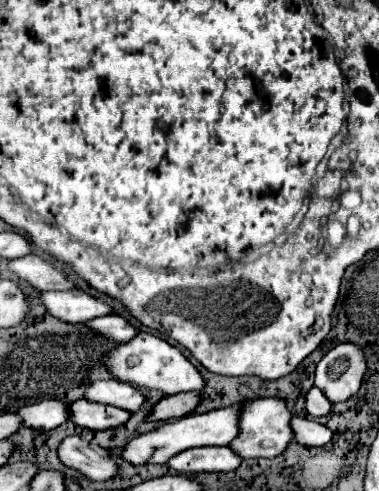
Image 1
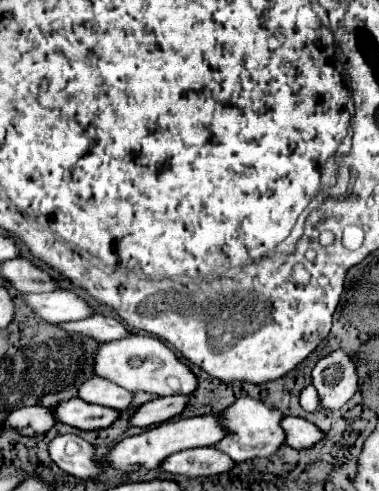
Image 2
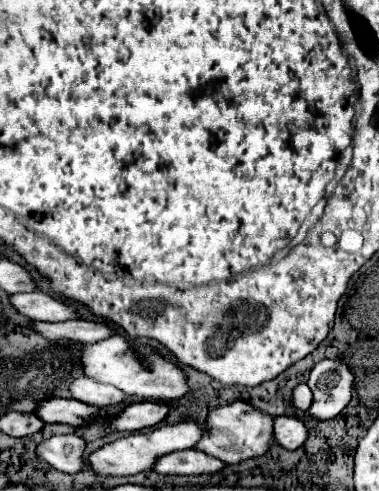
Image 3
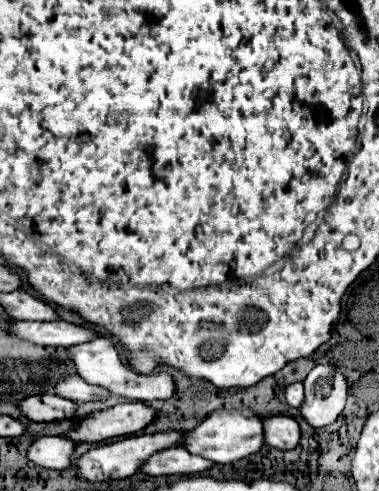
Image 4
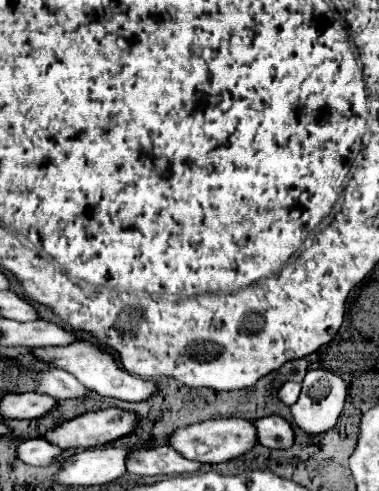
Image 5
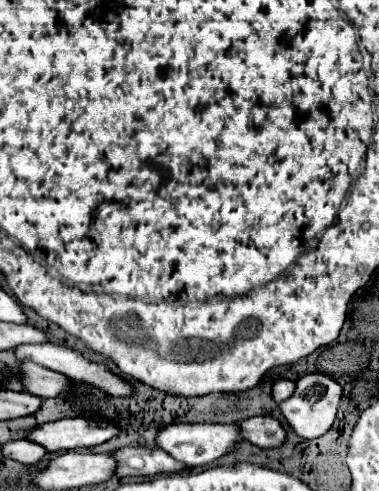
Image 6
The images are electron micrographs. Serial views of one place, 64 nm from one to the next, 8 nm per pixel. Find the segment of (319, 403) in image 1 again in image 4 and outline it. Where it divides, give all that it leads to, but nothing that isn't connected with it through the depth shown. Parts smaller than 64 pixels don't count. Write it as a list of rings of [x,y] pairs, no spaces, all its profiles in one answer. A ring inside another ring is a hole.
[[[300,382],[290,384],[290,386],[286,388],[286,402],[288,402],[290,406],[294,406],[294,408],[300,408],[300,404],[304,402],[304,386],[302,386]]]

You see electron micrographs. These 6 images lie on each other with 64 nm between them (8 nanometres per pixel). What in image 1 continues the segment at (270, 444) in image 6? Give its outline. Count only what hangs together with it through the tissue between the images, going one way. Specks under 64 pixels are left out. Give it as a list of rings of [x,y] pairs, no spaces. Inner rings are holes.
[[[298,416],[292,418],[292,428],[296,434],[296,442],[304,446],[326,446],[334,436],[334,432],[328,426]]]

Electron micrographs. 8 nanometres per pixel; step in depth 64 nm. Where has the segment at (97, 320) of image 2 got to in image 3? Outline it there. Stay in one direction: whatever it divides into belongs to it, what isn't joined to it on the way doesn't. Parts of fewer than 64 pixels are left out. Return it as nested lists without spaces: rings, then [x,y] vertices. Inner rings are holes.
[[[66,320],[66,322],[34,322],[32,328],[36,332],[40,332],[42,336],[46,336],[48,340],[74,340],[74,342],[84,342],[84,344],[92,344],[92,342],[100,342],[108,336],[116,334],[116,328],[112,328],[106,322],[92,322],[92,320]]]

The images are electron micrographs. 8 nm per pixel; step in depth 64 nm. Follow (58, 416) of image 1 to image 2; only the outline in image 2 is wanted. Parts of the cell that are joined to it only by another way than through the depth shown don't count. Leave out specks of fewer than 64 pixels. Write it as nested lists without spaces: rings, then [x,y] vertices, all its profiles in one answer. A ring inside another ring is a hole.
[[[28,406],[10,412],[4,424],[6,428],[16,428],[26,436],[36,436],[36,434],[46,434],[56,424],[56,416],[52,416],[52,408]]]

